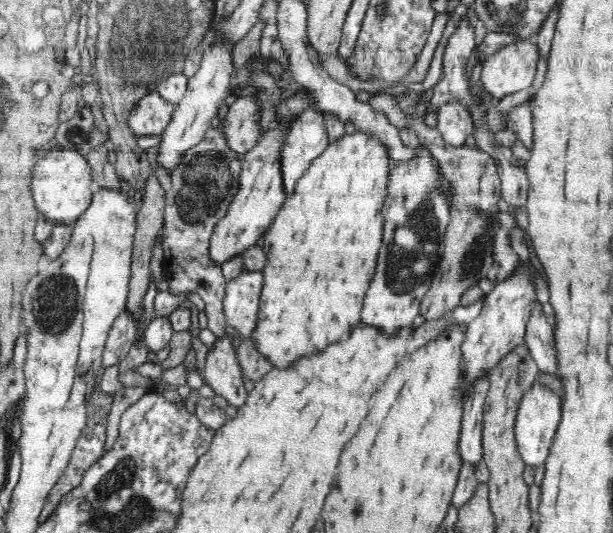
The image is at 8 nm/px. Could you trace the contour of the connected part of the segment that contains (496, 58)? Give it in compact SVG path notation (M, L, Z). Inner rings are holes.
M517 39L514 43L494 52L482 62L481 82L487 94L491 94L495 102L501 100L508 94L519 92L524 88L529 88L535 78L537 62L539 62L539 50L530 40Z

